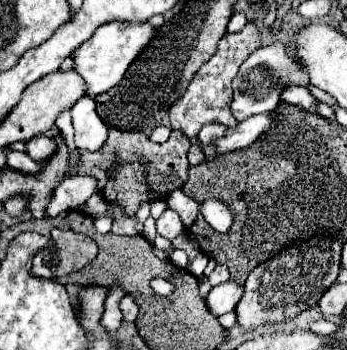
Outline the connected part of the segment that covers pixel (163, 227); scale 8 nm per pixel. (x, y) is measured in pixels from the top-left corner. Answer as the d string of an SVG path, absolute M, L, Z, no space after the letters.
M167 209L159 219L157 219L157 233L165 239L175 239L177 237L177 223L183 223L181 217L173 211L173 209Z

